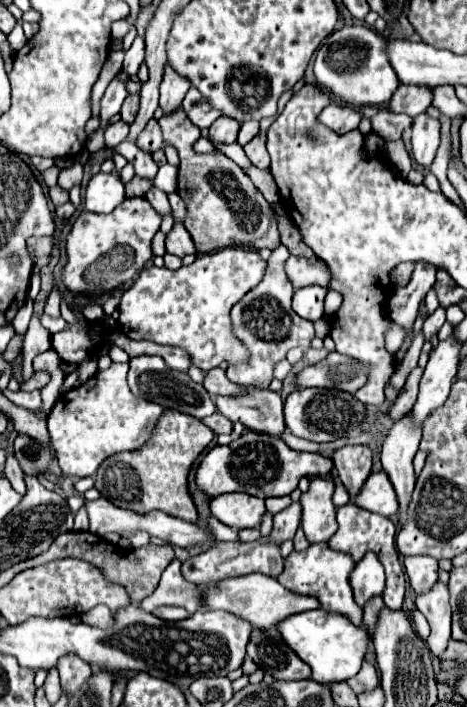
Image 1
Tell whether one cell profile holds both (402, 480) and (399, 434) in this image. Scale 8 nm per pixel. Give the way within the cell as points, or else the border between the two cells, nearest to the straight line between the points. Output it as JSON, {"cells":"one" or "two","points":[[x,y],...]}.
{"cells":"one","points":[[406,451]]}

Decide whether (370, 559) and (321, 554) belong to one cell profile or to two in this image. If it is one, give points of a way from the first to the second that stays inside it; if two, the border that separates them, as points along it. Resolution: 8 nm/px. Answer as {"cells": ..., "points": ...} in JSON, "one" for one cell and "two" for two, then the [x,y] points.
{"cells":"two","points":[[356,562],[354,570],[352,571],[352,573],[350,573],[350,585],[352,586],[355,602],[360,607],[363,608]]}

